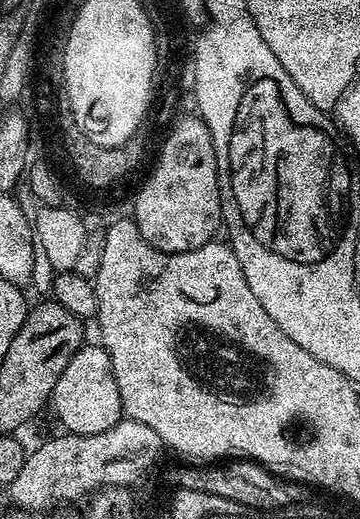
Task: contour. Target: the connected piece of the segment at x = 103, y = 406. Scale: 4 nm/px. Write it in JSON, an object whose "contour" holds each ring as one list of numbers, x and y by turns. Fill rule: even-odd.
{"contour":[[83,343,76,354,72,354,68,366,64,366,64,374,56,378,52,409,58,415,59,422,66,427,63,429,72,436,104,434,104,430,112,430,112,426,124,419,120,390,112,374,112,362,101,343,93,343]]}

